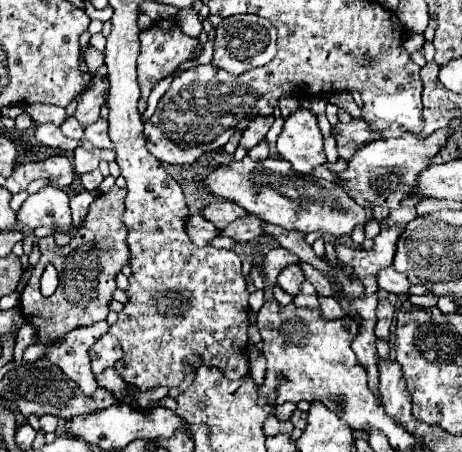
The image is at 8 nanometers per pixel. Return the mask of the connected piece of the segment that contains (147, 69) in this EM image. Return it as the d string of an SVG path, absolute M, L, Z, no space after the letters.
M168 18L168 20L156 20L148 30L140 32L140 44L142 44L142 50L140 50L140 56L138 56L138 82L140 82L140 92L142 92L140 112L144 112L148 96L152 92L152 88L156 86L156 82L172 76L182 62L196 58L196 50L198 50L200 40L192 38L192 36L186 36L180 30L178 22Z

